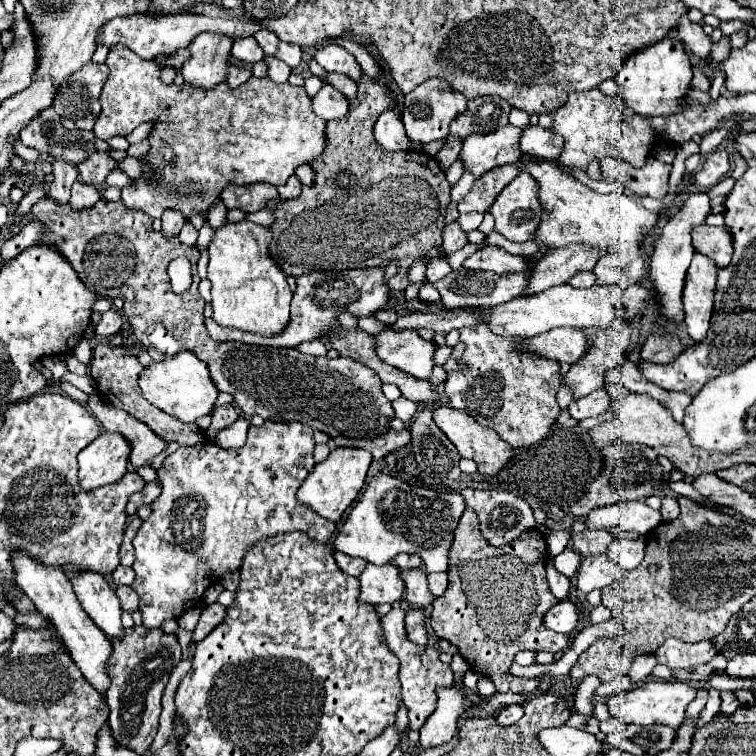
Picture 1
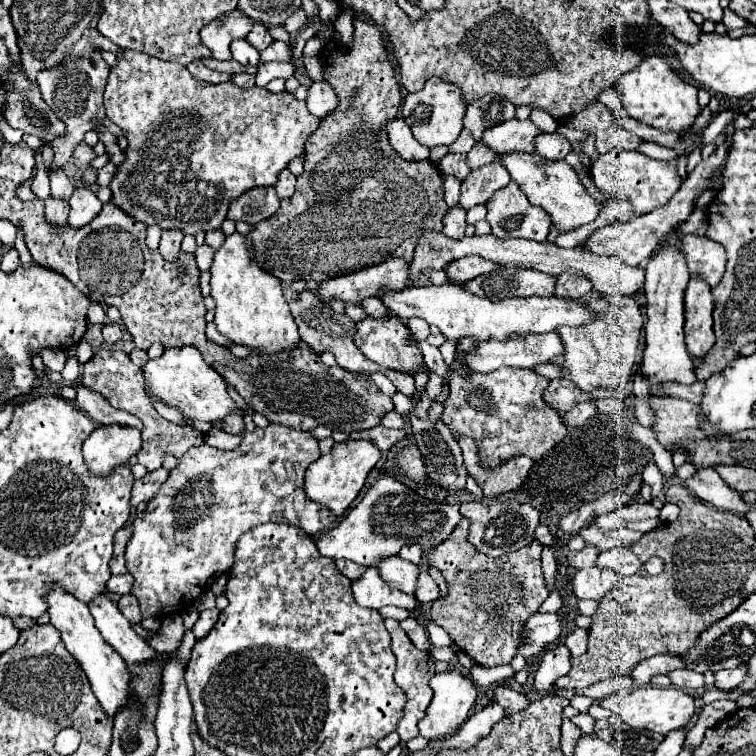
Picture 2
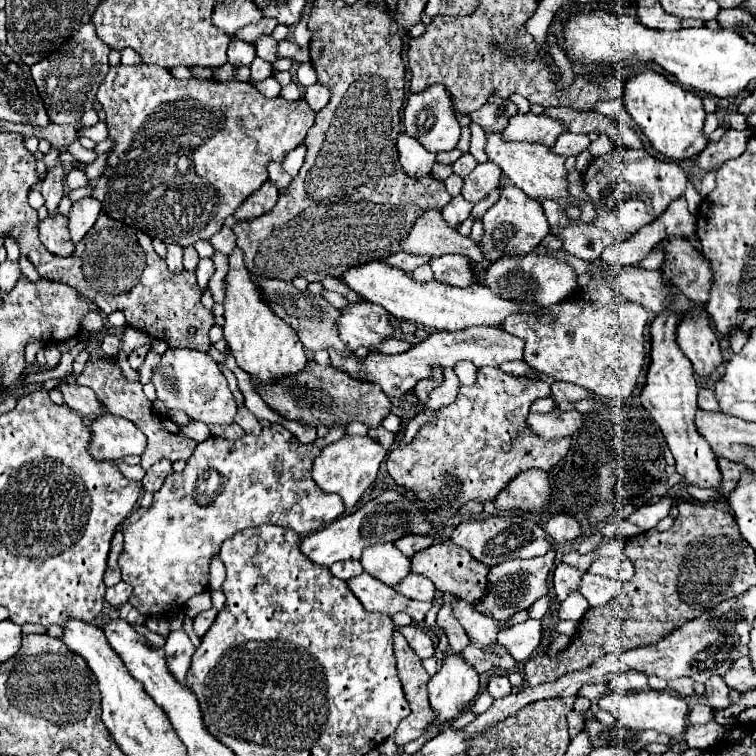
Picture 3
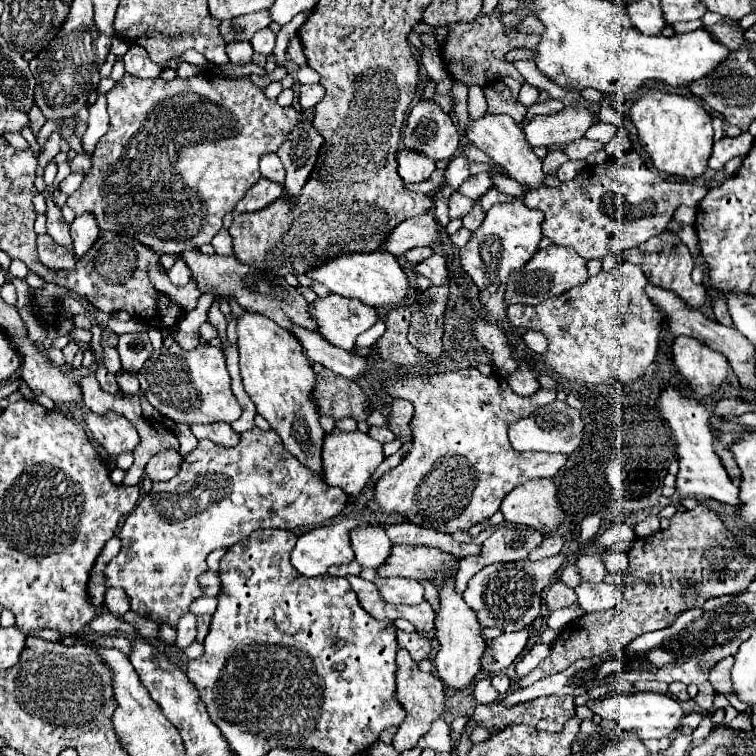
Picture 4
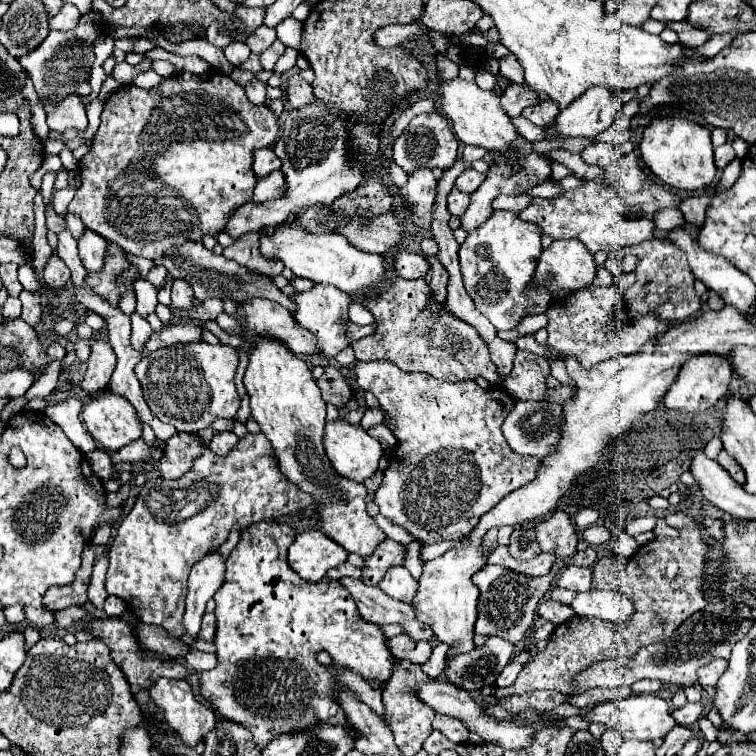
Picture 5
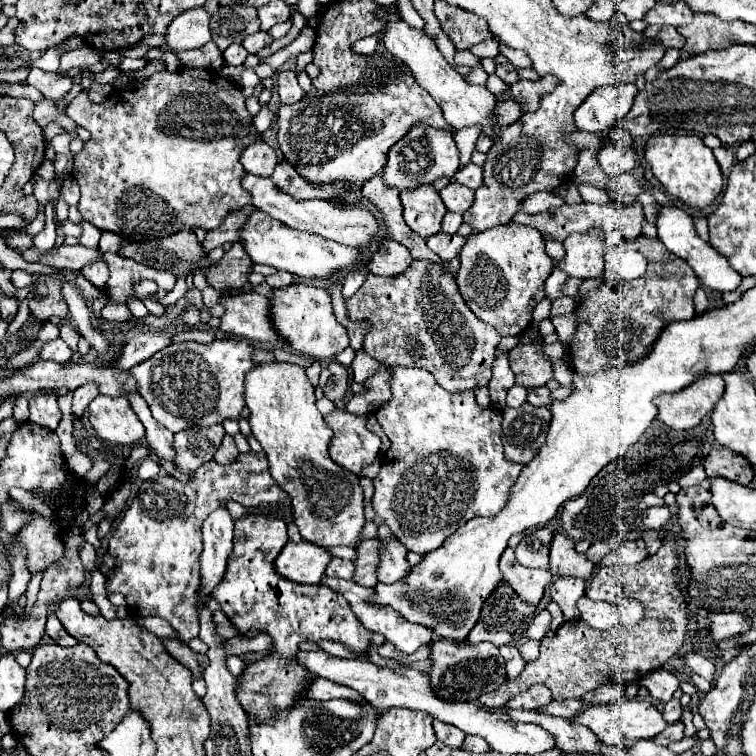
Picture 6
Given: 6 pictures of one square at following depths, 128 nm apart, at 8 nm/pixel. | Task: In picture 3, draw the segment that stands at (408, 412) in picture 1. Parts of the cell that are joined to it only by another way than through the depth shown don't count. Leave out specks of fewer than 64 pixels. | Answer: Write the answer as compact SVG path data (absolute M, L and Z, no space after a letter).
M480 326L480 328L464 328L460 332L434 332L424 342L410 348L408 352L392 354L392 356L368 352L366 358L358 360L358 356L352 350L338 352L334 348L328 348L328 354L330 354L330 364L336 370L352 378L366 378L368 382L378 384L386 396L402 398L406 392L410 392L416 386L416 380L432 374L434 364L440 364L442 368L452 368L460 360L470 360L478 368L482 366L498 368L506 360L522 360L522 340L504 332L502 328Z

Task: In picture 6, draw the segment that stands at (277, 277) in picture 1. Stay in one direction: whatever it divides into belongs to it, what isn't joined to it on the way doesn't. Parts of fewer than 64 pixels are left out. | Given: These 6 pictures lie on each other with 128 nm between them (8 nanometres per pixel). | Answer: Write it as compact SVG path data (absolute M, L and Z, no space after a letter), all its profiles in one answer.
M274 362L260 364L246 376L246 406L250 408L250 428L254 438L262 444L272 478L284 488L292 498L294 522L300 530L302 540L330 548L330 546L350 546L354 548L360 542L360 532L364 526L364 506L362 506L362 488L358 484L358 476L338 466L330 454L328 446L332 440L332 430L324 422L322 414L316 408L314 386L310 384L304 368L290 362Z

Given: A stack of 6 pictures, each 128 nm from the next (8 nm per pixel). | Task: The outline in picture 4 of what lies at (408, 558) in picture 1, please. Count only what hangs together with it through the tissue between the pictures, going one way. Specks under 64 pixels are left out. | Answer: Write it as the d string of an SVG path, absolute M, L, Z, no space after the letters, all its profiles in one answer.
M386 522L384 526L386 536L390 538L392 544L424 544L424 546L436 546L438 550L444 550L448 554L454 554L458 558L468 558L468 556L478 556L482 550L482 544L466 544L466 542L456 542L448 534L440 532L430 532L422 530L416 524L410 522Z

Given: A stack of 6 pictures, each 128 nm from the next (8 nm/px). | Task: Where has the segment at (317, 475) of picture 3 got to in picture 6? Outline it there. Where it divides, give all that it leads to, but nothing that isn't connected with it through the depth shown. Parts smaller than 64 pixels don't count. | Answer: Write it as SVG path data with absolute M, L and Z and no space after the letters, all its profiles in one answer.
M336 408L324 416L334 432L330 442L330 456L342 468L360 474L362 468L374 462L380 452L380 438L366 428L366 416L350 414Z

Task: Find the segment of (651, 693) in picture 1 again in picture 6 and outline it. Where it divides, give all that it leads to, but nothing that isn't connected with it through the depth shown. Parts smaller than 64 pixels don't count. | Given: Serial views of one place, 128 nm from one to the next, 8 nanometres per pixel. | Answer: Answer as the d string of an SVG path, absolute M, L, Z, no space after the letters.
M634 698L634 700L616 700L616 702L610 702L610 704L590 706L584 712L580 712L574 718L574 722L590 728L604 744L612 744L612 746L618 746L618 748L630 748L636 740L652 738L668 726L656 706L652 706L646 700L638 700L638 698Z

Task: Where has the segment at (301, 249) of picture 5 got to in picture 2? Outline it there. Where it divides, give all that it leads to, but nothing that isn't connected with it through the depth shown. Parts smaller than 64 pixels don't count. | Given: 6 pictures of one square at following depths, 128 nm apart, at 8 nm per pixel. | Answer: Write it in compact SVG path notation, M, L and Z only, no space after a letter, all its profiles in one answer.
M444 282L442 286L406 286L402 290L382 290L378 298L386 304L386 308L398 316L400 320L408 320L412 316L426 320L428 324L440 328L440 332L446 336L446 340L458 342L460 338L472 338L472 340L488 340L488 336L496 336L498 340L506 340L512 334L544 334L552 332L558 326L580 326L594 318L594 312L588 310L584 304L576 304L562 298L508 298L508 300L490 300L486 296L476 296L468 292L466 288L460 288L460 284Z

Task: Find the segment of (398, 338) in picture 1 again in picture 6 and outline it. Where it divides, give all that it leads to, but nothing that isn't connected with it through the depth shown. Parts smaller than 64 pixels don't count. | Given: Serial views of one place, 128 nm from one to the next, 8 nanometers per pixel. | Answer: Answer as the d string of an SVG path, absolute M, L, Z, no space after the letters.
M292 284L274 290L270 300L270 318L278 336L298 354L306 354L316 360L332 360L344 350L344 326L336 322L330 296L324 288Z

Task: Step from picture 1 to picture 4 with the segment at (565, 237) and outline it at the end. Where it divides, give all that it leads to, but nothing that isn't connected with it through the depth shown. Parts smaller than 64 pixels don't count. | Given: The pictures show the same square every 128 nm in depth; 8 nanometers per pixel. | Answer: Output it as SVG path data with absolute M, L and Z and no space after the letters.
M484 114L478 120L468 118L468 128L466 128L466 138L472 146L480 148L482 152L486 152L496 164L504 166L506 172L520 182L524 188L532 190L542 186L542 180L546 178L546 174L542 172L542 158L538 158L532 152L532 146L526 142L522 126L516 124L508 114Z

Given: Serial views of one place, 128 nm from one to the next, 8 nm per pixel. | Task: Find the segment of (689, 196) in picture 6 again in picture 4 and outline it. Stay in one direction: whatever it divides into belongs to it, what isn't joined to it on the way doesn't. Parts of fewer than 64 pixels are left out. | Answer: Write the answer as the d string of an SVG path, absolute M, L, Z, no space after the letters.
M646 90L644 96L632 106L630 116L638 130L642 150L650 156L652 164L662 174L678 176L682 180L694 180L706 172L714 144L712 118L694 100L662 90Z

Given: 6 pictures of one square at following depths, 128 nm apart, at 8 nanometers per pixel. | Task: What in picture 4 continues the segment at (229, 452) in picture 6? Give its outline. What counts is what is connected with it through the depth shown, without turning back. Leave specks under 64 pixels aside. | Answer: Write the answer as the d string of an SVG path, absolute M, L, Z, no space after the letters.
M210 424L210 426L192 426L196 438L208 438L222 448L232 448L240 436L230 428L230 424Z

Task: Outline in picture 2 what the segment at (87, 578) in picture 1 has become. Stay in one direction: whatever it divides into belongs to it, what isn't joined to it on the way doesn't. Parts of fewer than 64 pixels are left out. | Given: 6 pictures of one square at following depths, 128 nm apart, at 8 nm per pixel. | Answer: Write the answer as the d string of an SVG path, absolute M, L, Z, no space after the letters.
M98 596L90 604L90 614L94 616L102 638L124 658L126 664L144 664L158 658L154 648L134 632L128 618L106 596Z

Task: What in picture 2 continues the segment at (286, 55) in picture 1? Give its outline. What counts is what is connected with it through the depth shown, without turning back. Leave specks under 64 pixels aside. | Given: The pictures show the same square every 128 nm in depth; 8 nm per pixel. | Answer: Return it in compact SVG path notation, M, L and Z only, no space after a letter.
M274 40L266 50L260 52L260 64L262 62L288 62L290 60L290 46L284 42Z

